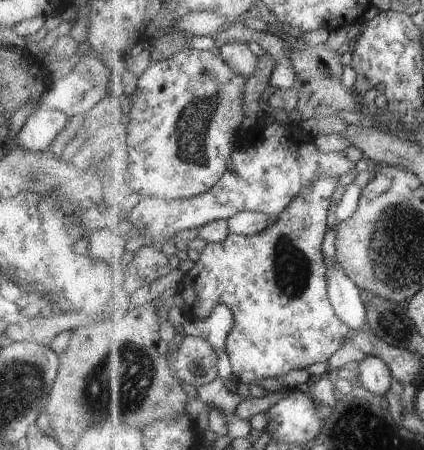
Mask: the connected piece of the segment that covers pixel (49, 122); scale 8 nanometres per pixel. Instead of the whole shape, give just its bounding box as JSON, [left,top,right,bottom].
[16,107,68,152]

